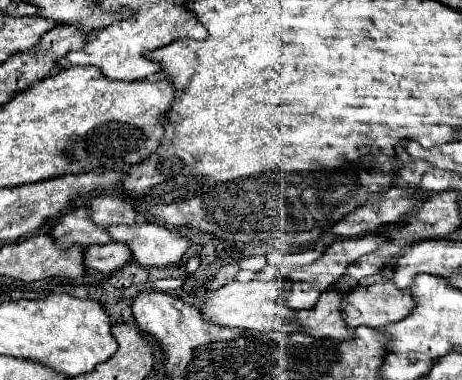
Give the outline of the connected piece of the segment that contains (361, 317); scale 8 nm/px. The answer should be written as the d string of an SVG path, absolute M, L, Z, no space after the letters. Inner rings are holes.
M391 281L357 285L347 291L341 305L341 317L353 329L359 325L381 327L395 323L401 321L407 311L413 311L411 295L391 287Z

